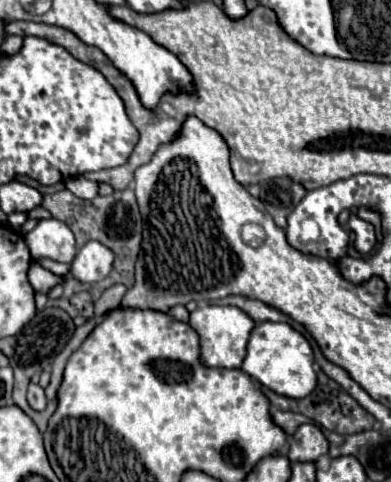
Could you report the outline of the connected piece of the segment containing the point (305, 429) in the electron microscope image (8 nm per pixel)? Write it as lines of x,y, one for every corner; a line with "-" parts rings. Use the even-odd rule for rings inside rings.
303,424
289,440
291,462
317,462
319,456
329,452
329,442
315,424

